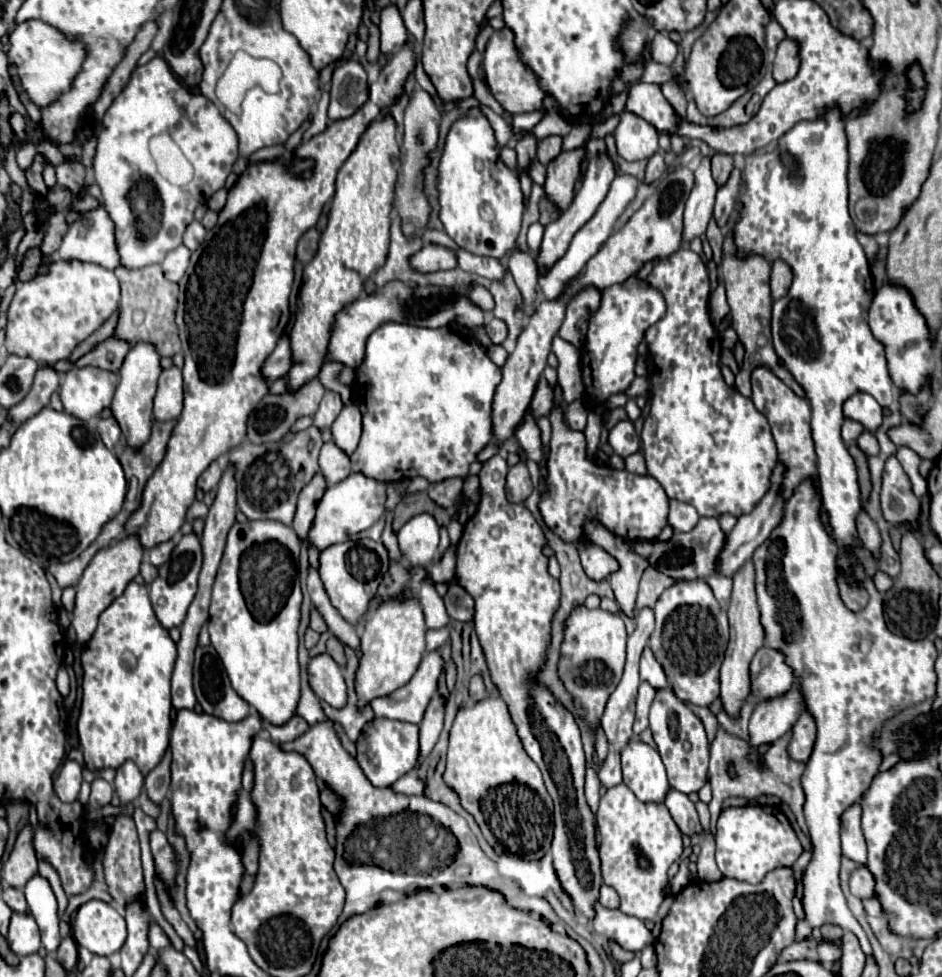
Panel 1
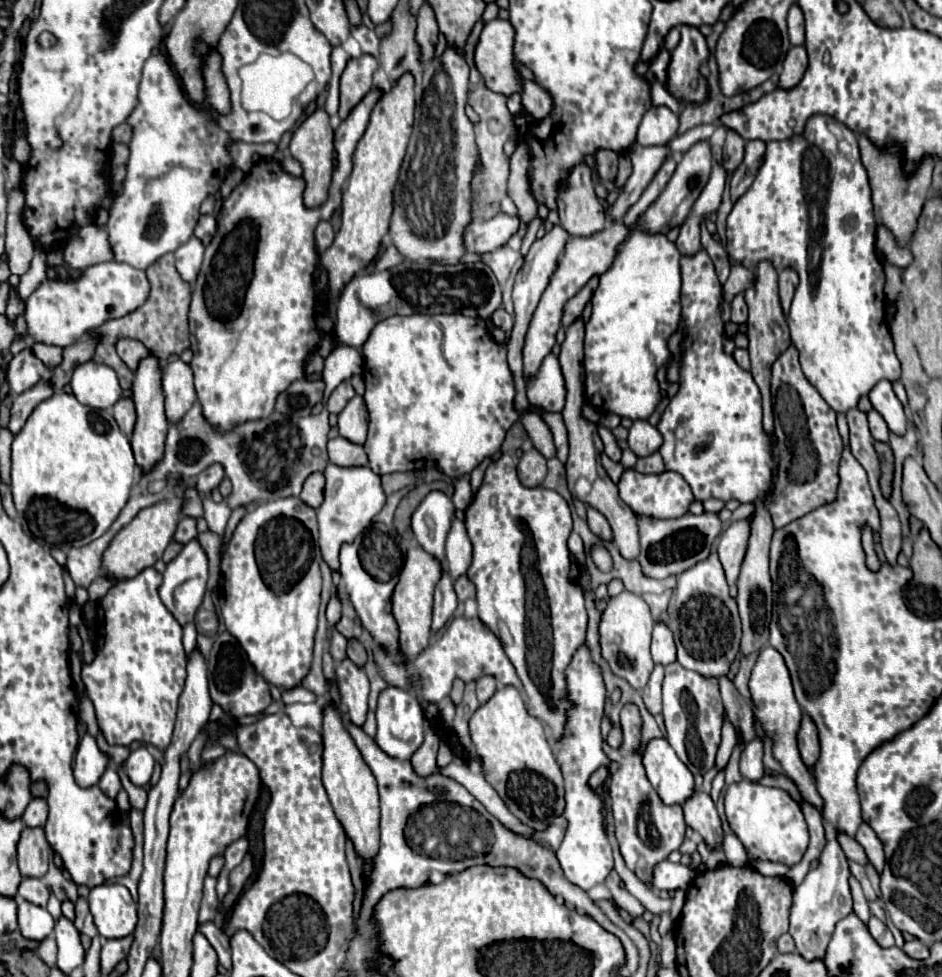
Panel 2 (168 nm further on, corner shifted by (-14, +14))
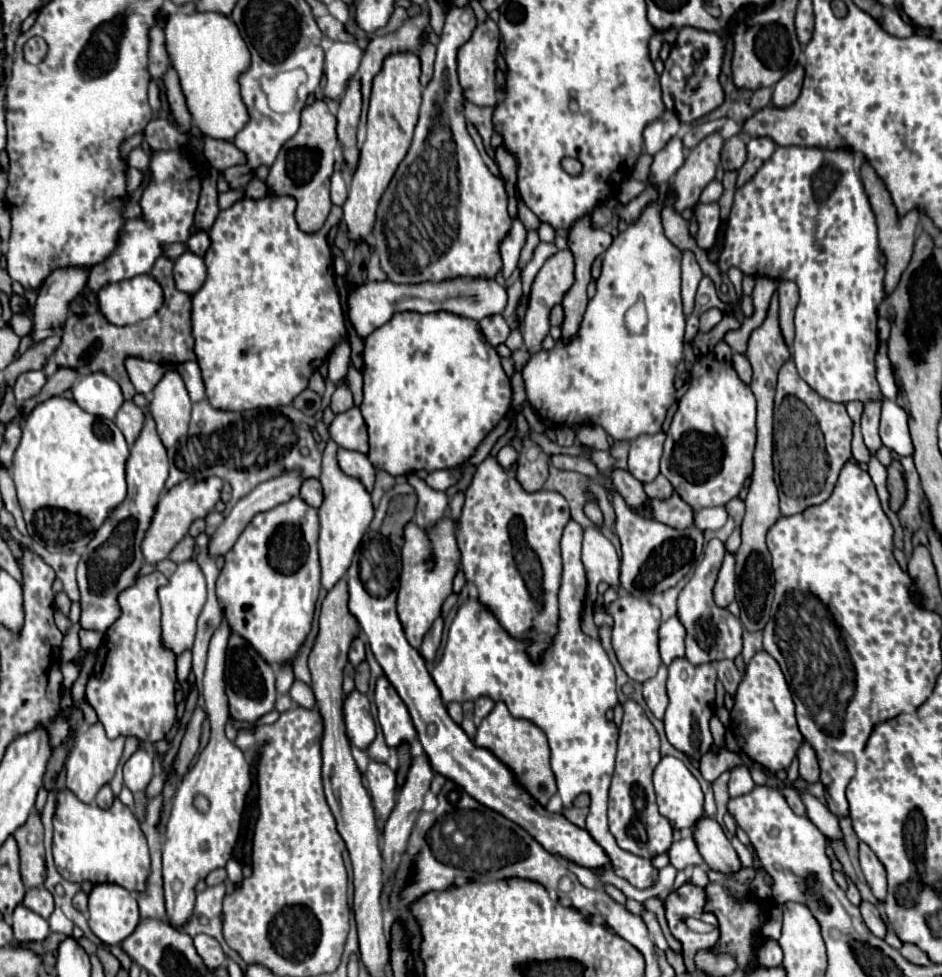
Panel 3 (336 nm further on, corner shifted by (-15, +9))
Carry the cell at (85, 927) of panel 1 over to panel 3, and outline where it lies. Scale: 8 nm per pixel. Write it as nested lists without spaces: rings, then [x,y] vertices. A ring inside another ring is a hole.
[[[102,883],[88,895],[90,929],[106,945],[120,945],[140,923],[138,903],[130,891],[114,883]]]

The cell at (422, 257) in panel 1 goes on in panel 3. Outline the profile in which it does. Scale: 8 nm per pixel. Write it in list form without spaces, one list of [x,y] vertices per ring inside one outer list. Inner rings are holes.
[[[514,219],[512,221],[512,227],[508,231],[508,235],[500,241],[500,255],[502,255],[502,269],[504,273],[510,277],[510,273],[516,269],[518,265],[518,257],[520,257],[520,251],[526,243],[526,229],[524,225]]]

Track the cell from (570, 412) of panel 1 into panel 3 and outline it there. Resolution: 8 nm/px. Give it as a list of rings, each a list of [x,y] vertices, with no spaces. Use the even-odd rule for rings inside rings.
[[[614,467],[612,469],[612,483],[620,491],[620,495],[626,499],[628,507],[632,507],[632,509],[640,507],[648,499],[648,495],[642,489],[642,483],[636,477],[632,477],[632,473],[626,469]]]

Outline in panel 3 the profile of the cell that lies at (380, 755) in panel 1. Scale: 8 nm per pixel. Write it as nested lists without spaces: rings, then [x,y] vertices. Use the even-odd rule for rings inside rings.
[[[380,677],[376,683],[376,707],[378,707],[378,721],[384,731],[384,739],[388,747],[402,747],[412,745],[416,741],[416,729],[408,707],[400,699],[398,691],[390,685],[386,677]]]

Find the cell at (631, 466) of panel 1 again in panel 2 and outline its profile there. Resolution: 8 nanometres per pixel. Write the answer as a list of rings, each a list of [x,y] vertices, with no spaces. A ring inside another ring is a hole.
[[[655,452],[651,456],[639,458],[637,464],[635,464],[635,470],[643,472],[643,474],[663,474],[665,472],[665,464],[663,464],[663,458]]]

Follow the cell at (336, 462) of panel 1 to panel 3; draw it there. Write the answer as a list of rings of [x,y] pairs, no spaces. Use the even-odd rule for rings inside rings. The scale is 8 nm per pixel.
[[[338,449],[338,465],[340,469],[350,475],[350,477],[356,477],[364,483],[364,487],[368,491],[372,491],[372,485],[374,485],[374,467],[372,463],[368,461],[368,457],[364,453],[358,453],[358,451],[348,451],[348,449]]]

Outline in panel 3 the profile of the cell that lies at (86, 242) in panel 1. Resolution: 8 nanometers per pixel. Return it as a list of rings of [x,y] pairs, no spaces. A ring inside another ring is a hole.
[[[70,265],[58,267],[46,277],[34,305],[34,341],[42,341],[62,331],[68,303],[84,289],[88,273],[88,267]]]

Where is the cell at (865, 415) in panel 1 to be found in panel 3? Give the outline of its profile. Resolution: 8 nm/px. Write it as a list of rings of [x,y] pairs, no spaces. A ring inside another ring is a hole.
[[[882,401],[882,419],[880,419],[880,437],[882,443],[896,451],[898,455],[912,455],[914,452],[910,433],[908,433],[908,413],[900,409],[896,401]]]

